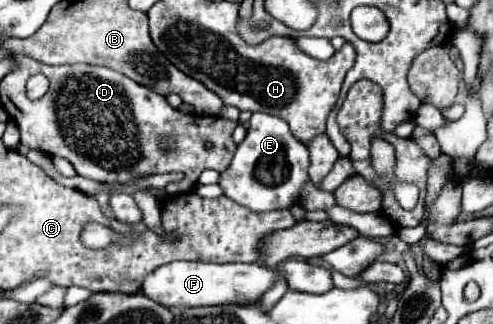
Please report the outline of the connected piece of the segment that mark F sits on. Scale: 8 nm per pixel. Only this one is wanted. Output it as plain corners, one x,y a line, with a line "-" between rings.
172,261
152,271
142,285
142,293
164,307
202,307
222,303
252,303
268,291
276,281
276,269
262,267
258,263
196,263
196,261

